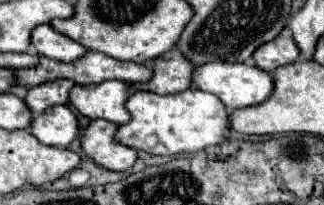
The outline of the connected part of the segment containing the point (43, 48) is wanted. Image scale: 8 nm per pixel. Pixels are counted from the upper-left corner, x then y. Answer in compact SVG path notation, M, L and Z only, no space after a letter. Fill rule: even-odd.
M38 25L32 31L30 41L40 55L58 61L76 61L78 57L82 57L82 53L86 53L86 49L82 49L82 45L78 45L76 41L70 41L60 33L54 33L50 25Z

